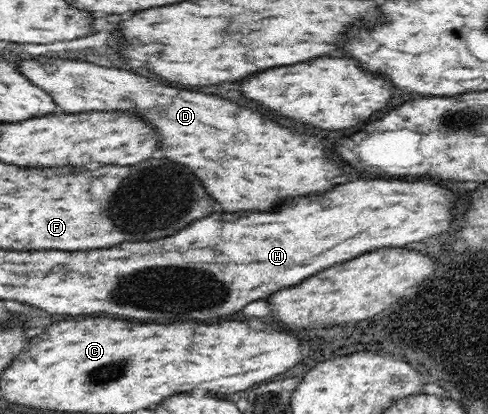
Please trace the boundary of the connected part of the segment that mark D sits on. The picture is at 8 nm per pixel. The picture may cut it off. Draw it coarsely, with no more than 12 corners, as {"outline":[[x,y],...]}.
{"outline":[[41,57],[67,113],[139,113],[227,213],[343,175],[315,135],[223,97]]}

